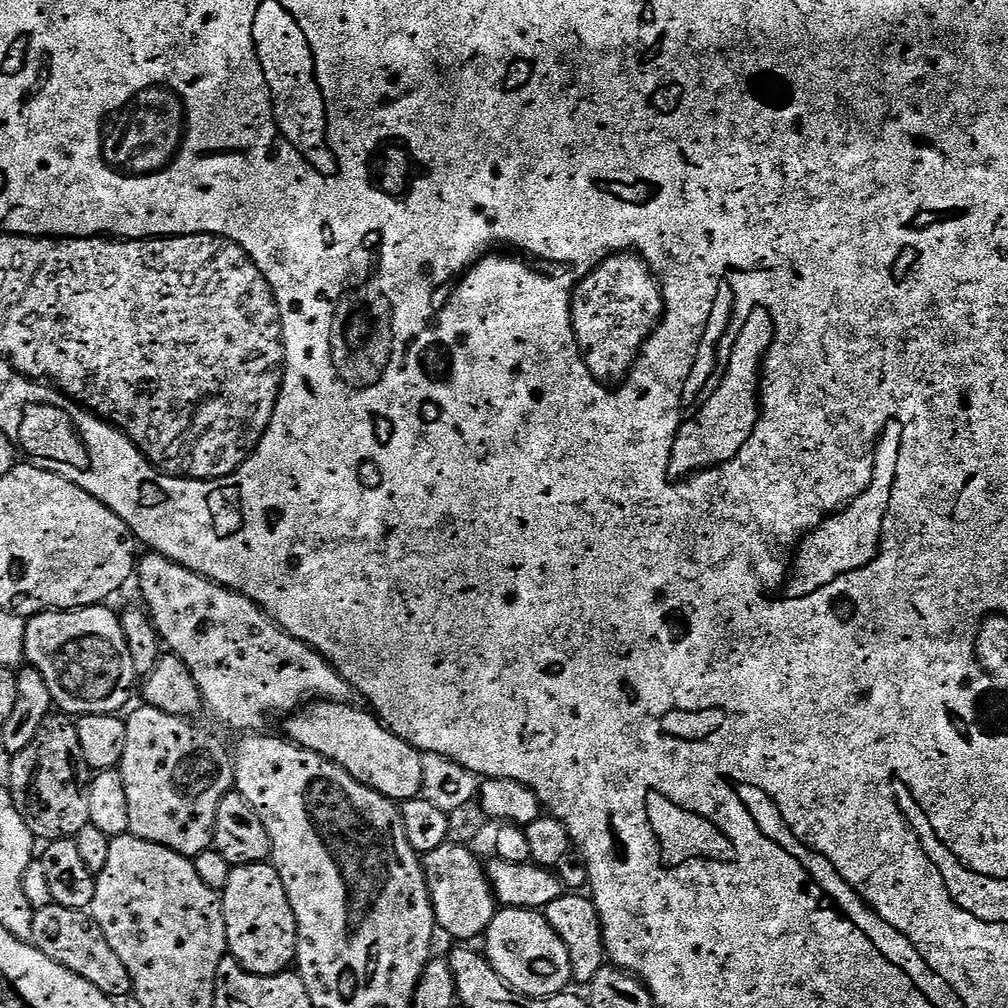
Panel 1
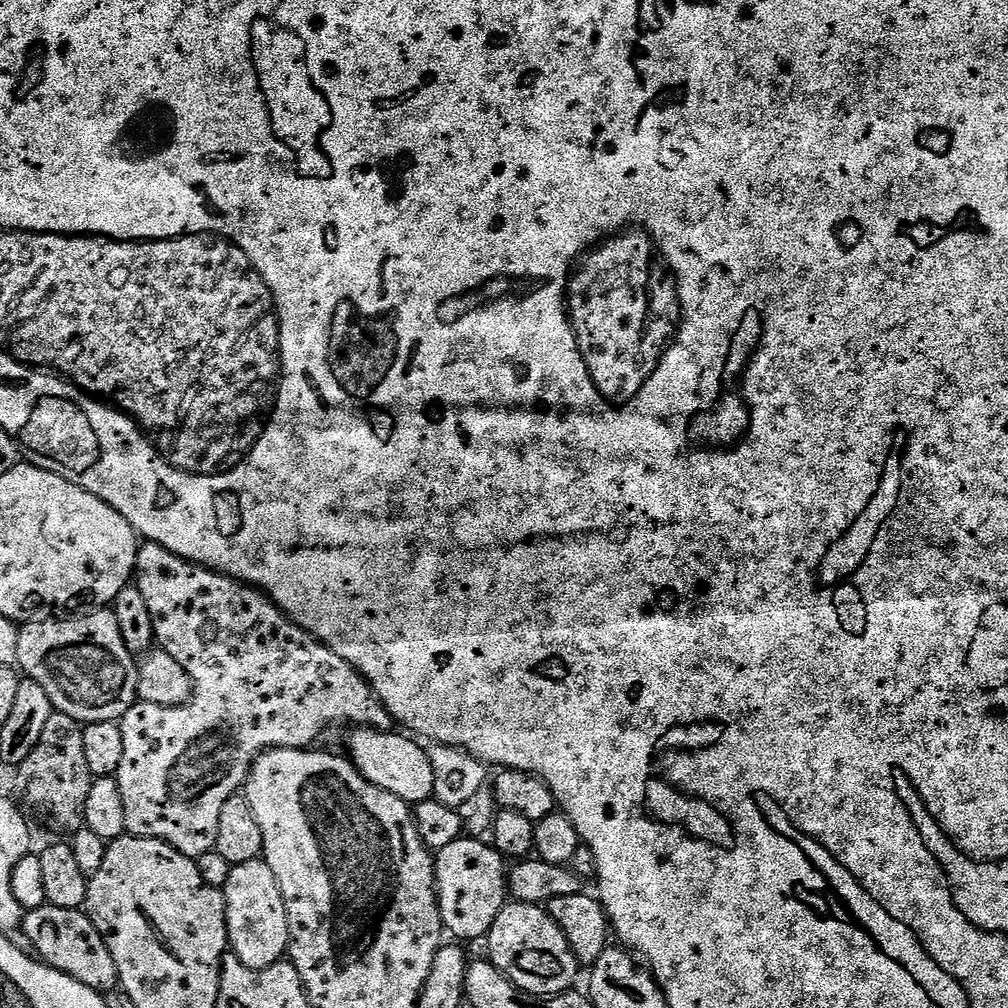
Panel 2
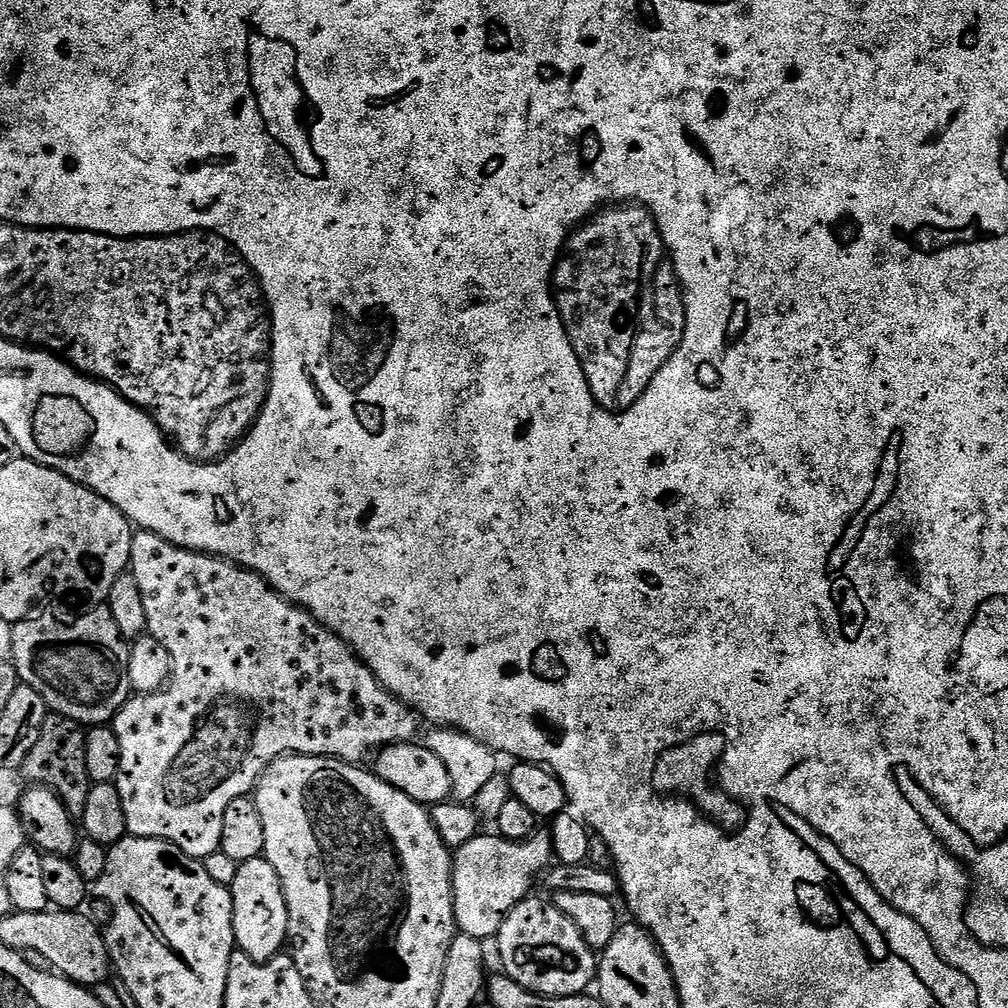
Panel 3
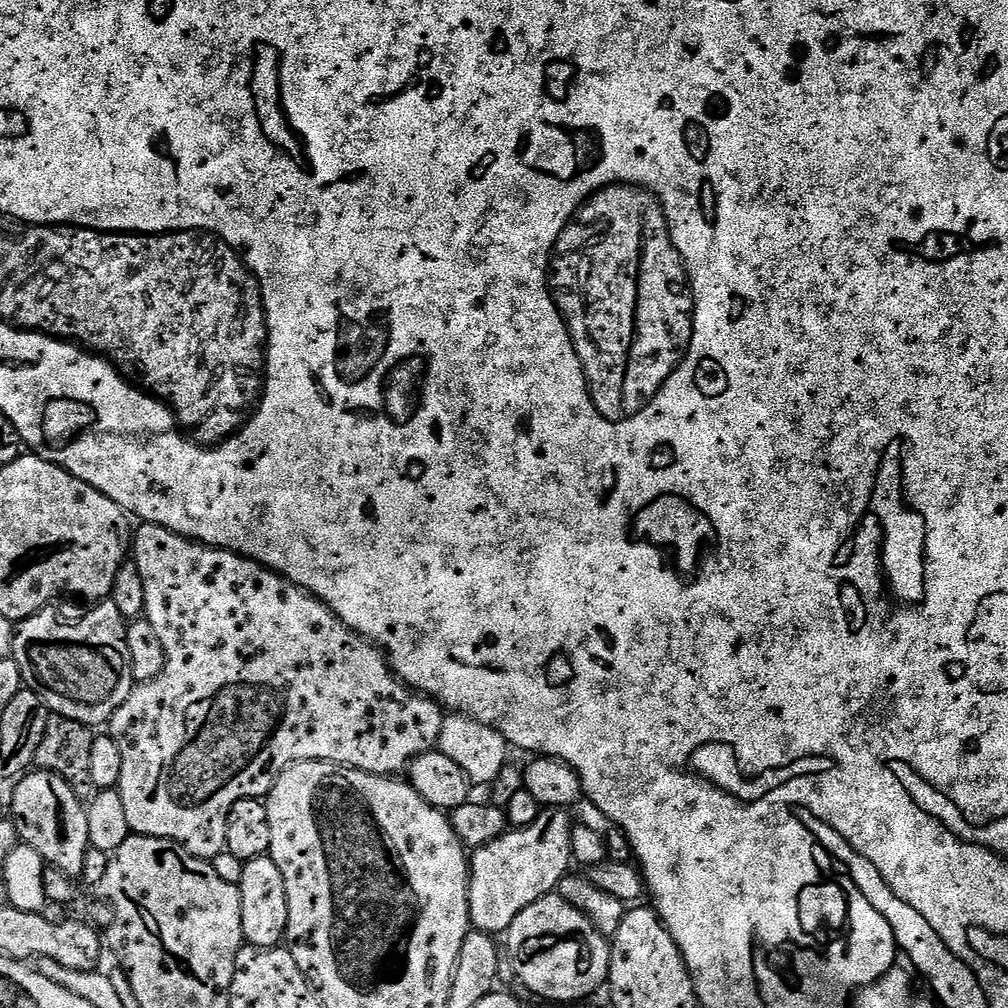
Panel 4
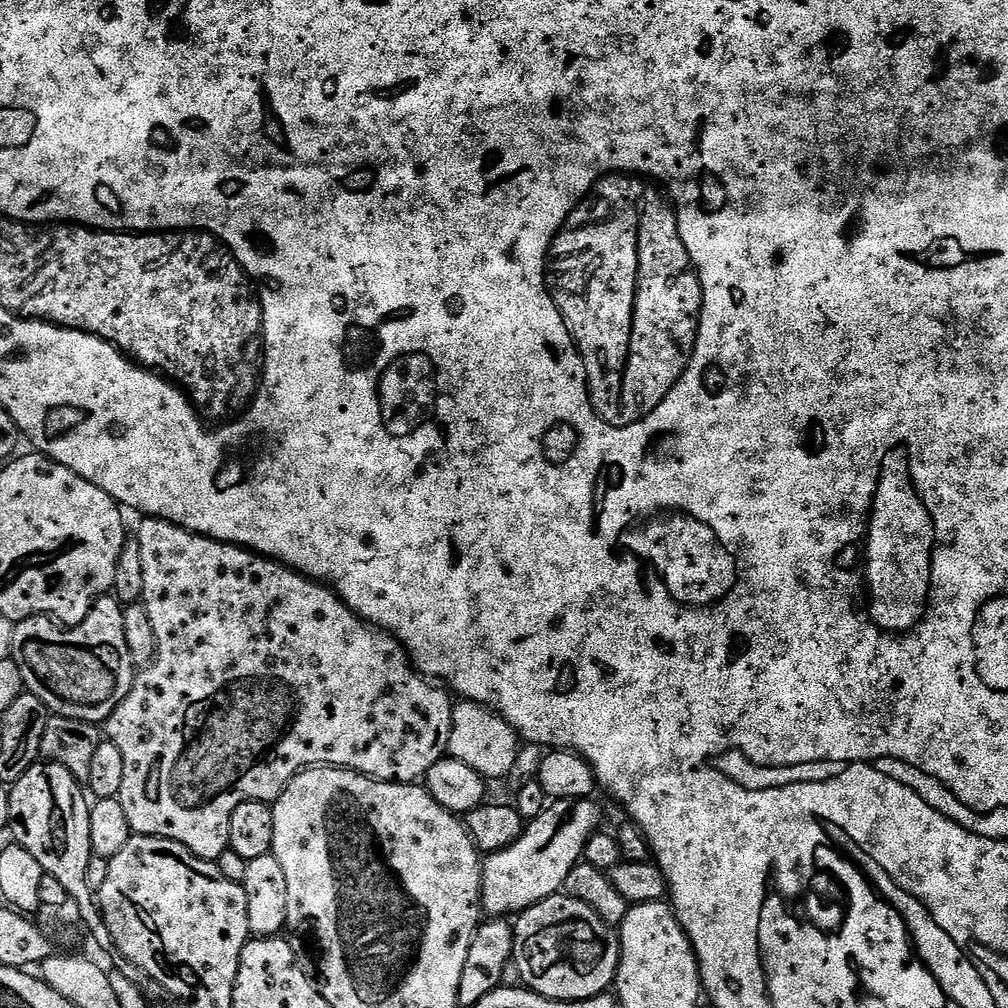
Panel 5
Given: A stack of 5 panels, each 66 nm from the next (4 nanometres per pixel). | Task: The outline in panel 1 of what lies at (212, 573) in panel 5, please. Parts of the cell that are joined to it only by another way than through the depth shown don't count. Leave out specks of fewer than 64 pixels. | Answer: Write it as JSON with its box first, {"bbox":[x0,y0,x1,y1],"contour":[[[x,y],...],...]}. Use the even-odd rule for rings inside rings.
{"bbox":[118,551,354,858],"contour":[[[149,551],[138,560],[140,592],[144,595],[143,607],[152,618],[152,625],[165,645],[168,644],[180,661],[191,670],[196,685],[200,687],[203,703],[224,724],[229,724],[236,734],[256,734],[268,724],[268,716],[281,718],[304,707],[306,702],[319,699],[337,702],[351,701],[354,690],[338,674],[338,670],[321,652],[315,652],[306,642],[282,630],[250,598],[241,592],[232,592],[194,570],[176,564]],[[140,706],[132,717],[127,717],[126,723],[126,754],[118,771],[127,792],[130,814],[128,832],[146,842],[161,844],[189,858],[213,847],[212,835],[218,806],[227,792],[233,791],[236,783],[234,760],[229,749],[227,752],[210,733],[195,728],[185,717],[171,716],[157,708]]]}

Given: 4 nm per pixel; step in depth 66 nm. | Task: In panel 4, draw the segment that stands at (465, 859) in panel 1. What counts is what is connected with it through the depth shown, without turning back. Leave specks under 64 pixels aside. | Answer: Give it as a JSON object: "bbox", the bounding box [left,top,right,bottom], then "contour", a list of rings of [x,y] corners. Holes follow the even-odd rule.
{"bbox":[468,808,574,934],"contour":[[[544,808],[536,821],[524,827],[513,827],[511,830],[492,840],[486,846],[475,849],[470,856],[468,870],[468,901],[470,902],[470,924],[477,932],[489,934],[507,933],[509,926],[538,898],[551,896],[560,887],[561,880],[569,875],[568,864],[573,863],[570,834],[574,820],[562,808]]]}

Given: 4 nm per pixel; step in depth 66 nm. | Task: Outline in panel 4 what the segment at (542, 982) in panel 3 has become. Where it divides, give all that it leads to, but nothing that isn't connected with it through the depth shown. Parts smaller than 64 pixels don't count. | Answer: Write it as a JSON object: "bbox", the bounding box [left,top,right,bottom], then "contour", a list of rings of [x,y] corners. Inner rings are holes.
{"bbox":[506,894,612,1004],"contour":[[[558,894],[551,896],[543,896],[538,898],[538,902],[534,902],[530,906],[526,906],[526,910],[522,910],[522,914],[518,914],[518,918],[514,918],[514,922],[509,926],[506,933],[508,939],[508,952],[506,948],[506,956],[512,959],[512,968],[516,971],[516,976],[533,992],[536,996],[541,996],[544,1000],[557,1000],[560,1004],[568,1004],[571,1000],[584,1000],[587,996],[592,996],[596,991],[603,989],[608,983],[608,971],[610,970],[610,954],[612,953],[612,945],[609,937],[602,935],[601,932],[593,926],[590,918],[586,918],[586,914],[582,914],[582,910],[578,910],[574,906],[570,906],[570,902],[566,902]]]}

